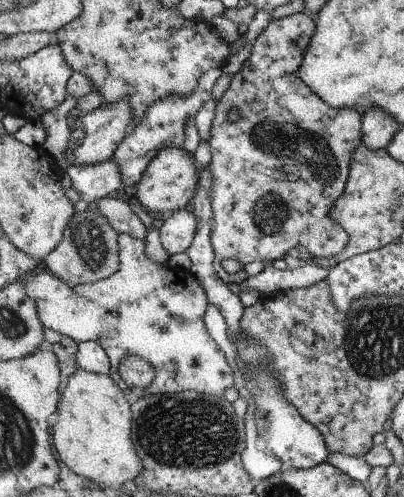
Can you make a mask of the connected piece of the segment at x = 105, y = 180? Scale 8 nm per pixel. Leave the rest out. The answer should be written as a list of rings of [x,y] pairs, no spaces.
[[[112,159],[91,166],[69,164],[66,167],[66,176],[70,187],[74,187],[80,195],[80,200],[92,207],[99,199],[124,187],[118,164]]]

